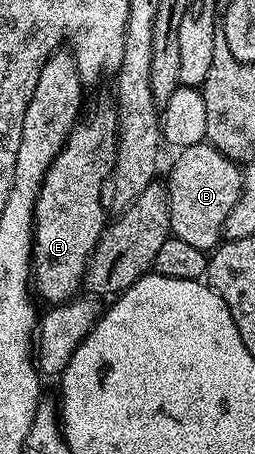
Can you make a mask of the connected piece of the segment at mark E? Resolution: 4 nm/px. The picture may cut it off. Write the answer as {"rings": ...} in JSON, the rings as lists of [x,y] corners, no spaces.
{"rings":[[[109,100],[99,102],[93,113],[88,113],[74,125],[61,154],[51,163],[33,216],[31,281],[36,296],[49,301],[50,306],[78,296],[77,288],[82,288],[87,263],[107,224],[101,192],[117,164],[117,111],[114,102]]]}

